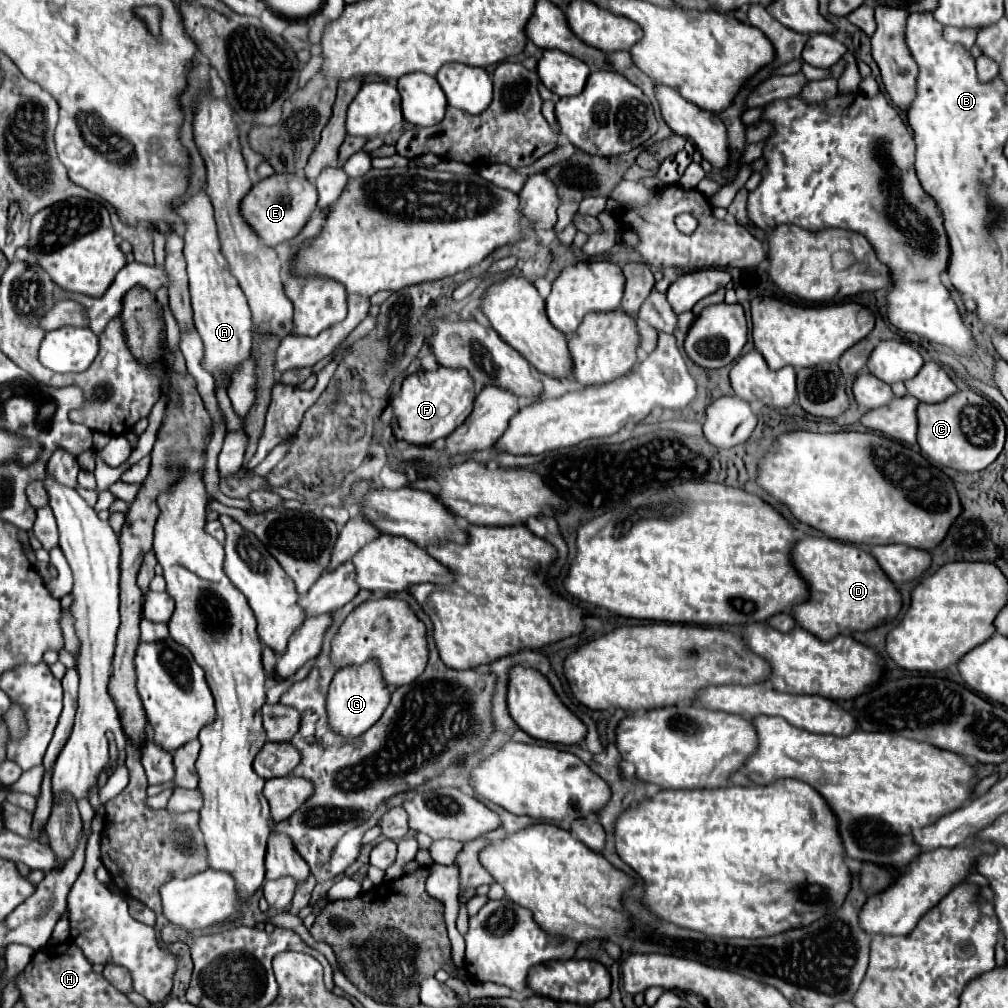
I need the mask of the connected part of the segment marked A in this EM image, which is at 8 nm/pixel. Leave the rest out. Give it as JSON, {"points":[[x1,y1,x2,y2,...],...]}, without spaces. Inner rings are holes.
{"points":[[200,191,176,209,184,221,184,257,188,263,194,325,204,341,204,369,208,369,214,377,224,373,232,375,238,363,244,361,252,349,252,321,246,297,242,295,236,279,230,275,228,261,222,255,210,197]]}

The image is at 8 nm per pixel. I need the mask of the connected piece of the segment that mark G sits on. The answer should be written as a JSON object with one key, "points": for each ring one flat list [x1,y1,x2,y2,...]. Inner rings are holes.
{"points":[[366,663,366,667,346,667,346,671,336,671,326,699,328,725,334,733,344,739,356,739,366,733,384,713,386,703,390,701,390,691,382,679,378,679,378,671]]}

